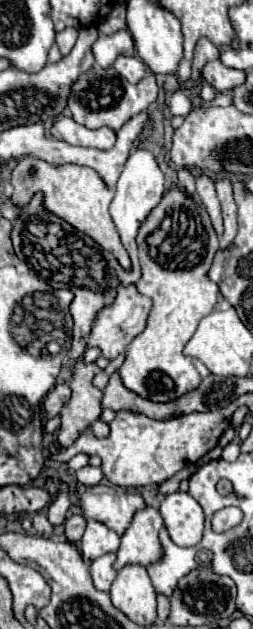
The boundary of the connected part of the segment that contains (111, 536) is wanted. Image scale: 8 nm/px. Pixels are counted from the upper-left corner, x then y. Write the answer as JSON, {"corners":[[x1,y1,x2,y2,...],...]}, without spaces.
{"corners":[[89,520,85,534,81,538,81,556,85,562,91,562,93,558,99,558,107,552,117,552,119,546,119,534,109,530,105,524,97,520]]}

